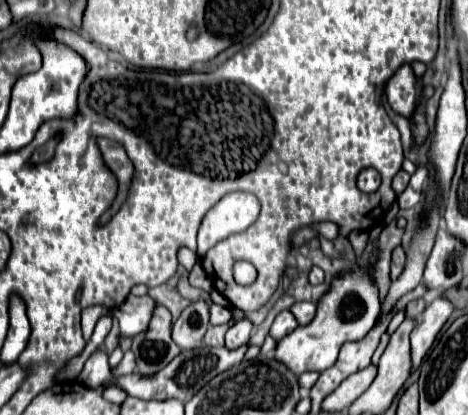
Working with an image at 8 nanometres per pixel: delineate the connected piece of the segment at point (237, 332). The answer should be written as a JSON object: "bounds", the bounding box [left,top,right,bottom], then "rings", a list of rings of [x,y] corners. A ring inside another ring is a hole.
{"bounds":[225,320,255,350],"rings":[[[251,320],[235,322],[235,324],[227,330],[227,334],[225,334],[225,346],[227,346],[229,350],[233,350],[233,348],[239,348],[239,346],[247,344],[249,338],[251,338],[253,328],[255,328],[255,326],[253,326]]]}

